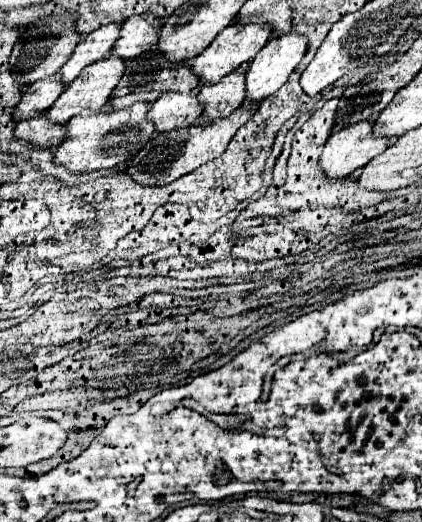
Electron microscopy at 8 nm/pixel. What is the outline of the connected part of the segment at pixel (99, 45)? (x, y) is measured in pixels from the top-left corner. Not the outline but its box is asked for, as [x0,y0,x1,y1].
[59,24,119,86]

